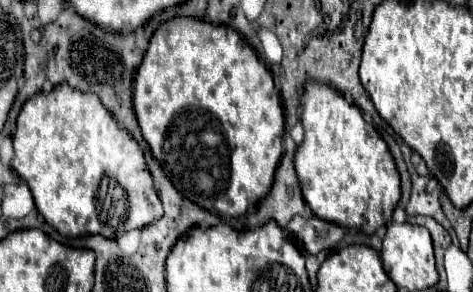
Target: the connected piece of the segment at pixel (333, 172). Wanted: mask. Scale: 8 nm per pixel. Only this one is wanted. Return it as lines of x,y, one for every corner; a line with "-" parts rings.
306,81
300,103
304,141
296,149
294,169
300,181
304,201
308,203
312,213
324,221
332,221
342,227
360,227
364,233
374,233
376,229
388,225
396,203
400,201
400,177
390,149
376,133
374,125
364,121
362,111
358,107
352,107
342,93
338,93
326,83

